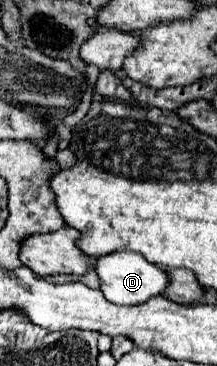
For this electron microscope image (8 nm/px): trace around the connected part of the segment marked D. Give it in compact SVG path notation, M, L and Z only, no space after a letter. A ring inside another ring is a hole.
M127 250L101 256L97 260L97 270L95 272L101 278L103 296L109 302L115 302L115 304L143 304L149 298L163 294L165 288L171 284L167 268L159 268L157 264L147 262L141 254L127 252Z

